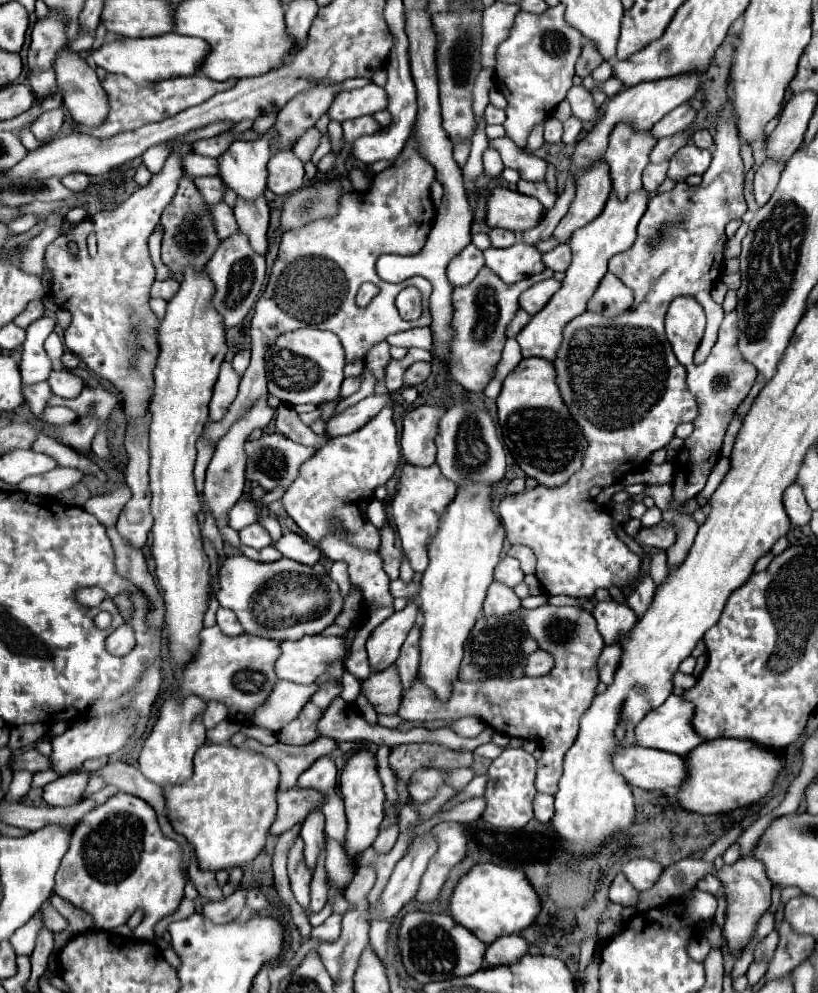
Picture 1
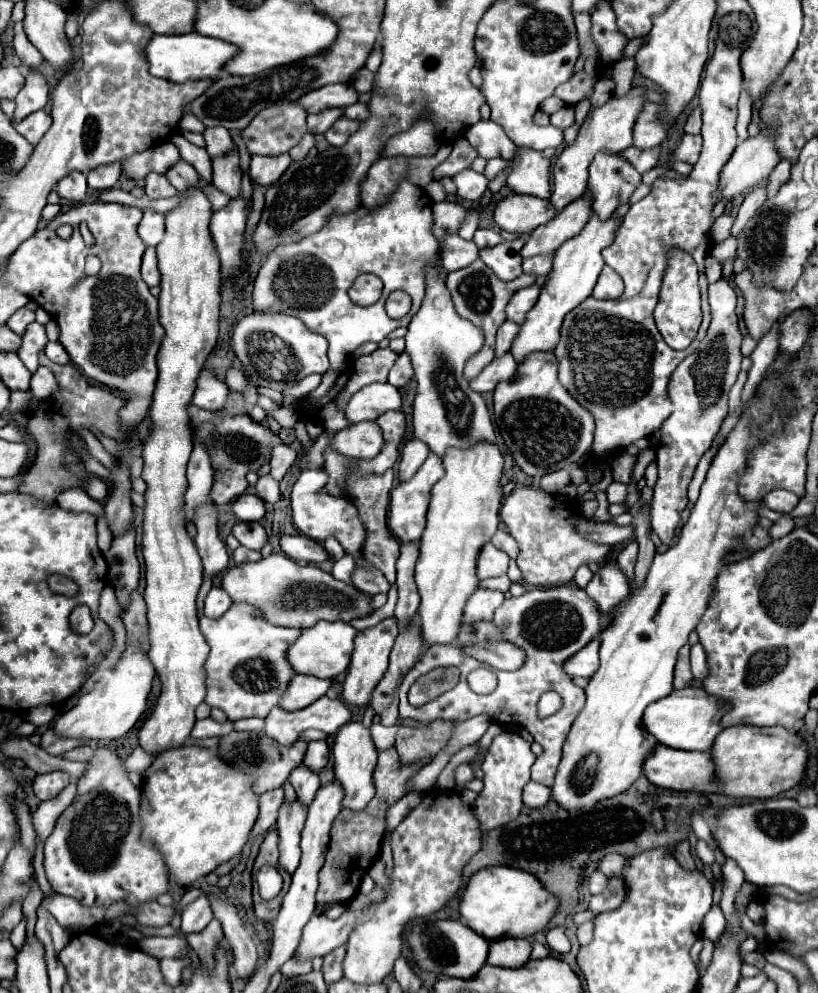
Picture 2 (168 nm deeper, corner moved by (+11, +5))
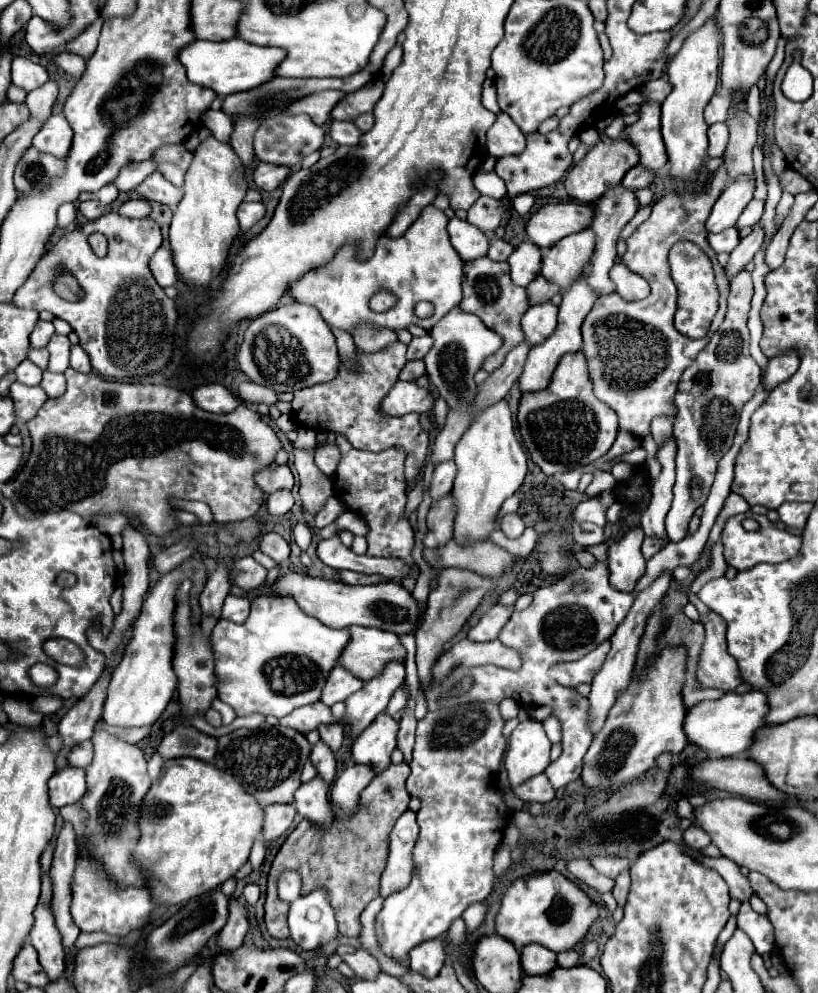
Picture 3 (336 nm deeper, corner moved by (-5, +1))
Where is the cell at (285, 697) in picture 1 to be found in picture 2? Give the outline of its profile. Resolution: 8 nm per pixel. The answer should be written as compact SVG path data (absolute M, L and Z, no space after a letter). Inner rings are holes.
M294 675L282 701L280 707L288 711L304 709L304 705L312 705L312 701L324 697L328 689L332 687L332 679L320 679L320 677L308 677L308 675Z

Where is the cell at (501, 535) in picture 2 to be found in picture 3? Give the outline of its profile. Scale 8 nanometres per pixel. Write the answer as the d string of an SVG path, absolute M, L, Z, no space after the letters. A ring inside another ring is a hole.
M510 513L510 515L504 515L504 517L502 517L500 529L504 531L504 535L506 535L508 539L518 539L518 537L524 533L526 527L524 527L522 519L518 517L518 513Z

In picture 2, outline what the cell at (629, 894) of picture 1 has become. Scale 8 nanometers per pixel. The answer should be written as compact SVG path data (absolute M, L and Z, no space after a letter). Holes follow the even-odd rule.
M594 871L590 875L590 893L592 895L602 893L602 889L606 887L606 883L608 883L608 877L604 877L604 873L600 873L600 871Z

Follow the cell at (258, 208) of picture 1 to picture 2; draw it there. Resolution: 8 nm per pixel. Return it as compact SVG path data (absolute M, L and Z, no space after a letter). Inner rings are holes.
M234 145L232 153L226 153L224 157L214 157L212 165L214 165L212 185L216 185L220 191L236 199L240 195L240 179L242 179L238 147Z

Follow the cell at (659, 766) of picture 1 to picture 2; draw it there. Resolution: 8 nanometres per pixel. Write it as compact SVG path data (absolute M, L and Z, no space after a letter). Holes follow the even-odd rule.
M658 745L656 751L646 759L644 763L644 775L658 787L668 787L676 791L716 791L716 765L710 757L710 753L698 753L698 751L678 751L672 747Z

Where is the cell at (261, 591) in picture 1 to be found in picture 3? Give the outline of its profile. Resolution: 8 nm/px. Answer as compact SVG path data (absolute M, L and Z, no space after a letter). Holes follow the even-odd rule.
M286 573L278 577L272 585L264 587L260 595L292 597L304 613L316 617L332 629L346 629L350 625L376 627L382 631L392 631L396 635L410 633L418 629L420 615L414 597L396 581L378 585L346 585L342 581L332 581L324 577L310 577L302 573Z

